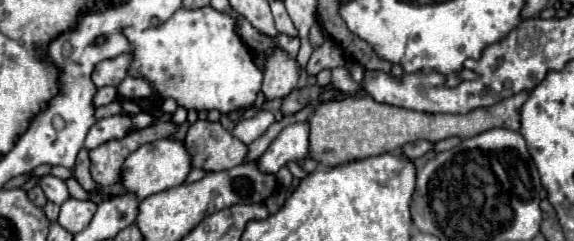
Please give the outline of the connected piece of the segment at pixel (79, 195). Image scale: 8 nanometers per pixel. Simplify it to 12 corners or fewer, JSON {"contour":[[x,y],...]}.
{"contour":[[68,177],[66,187],[74,199],[92,199],[100,203],[104,197],[84,193],[74,177]]}

